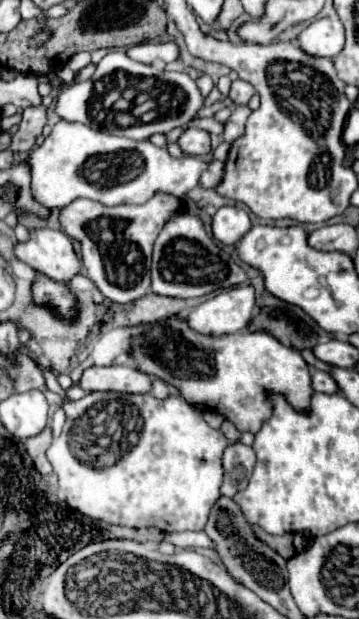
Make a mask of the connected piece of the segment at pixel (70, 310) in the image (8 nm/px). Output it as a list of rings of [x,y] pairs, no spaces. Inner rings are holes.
[[[42,274],[34,282],[34,300],[38,304],[46,304],[54,308],[64,318],[74,318],[76,314],[76,300],[72,298],[66,284],[54,282]]]

